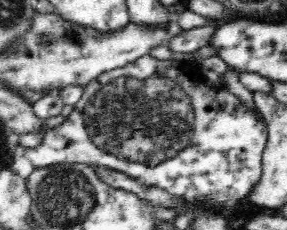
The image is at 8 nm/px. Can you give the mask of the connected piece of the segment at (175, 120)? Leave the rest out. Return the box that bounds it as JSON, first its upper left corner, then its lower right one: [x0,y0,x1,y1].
[18,53,268,213]

